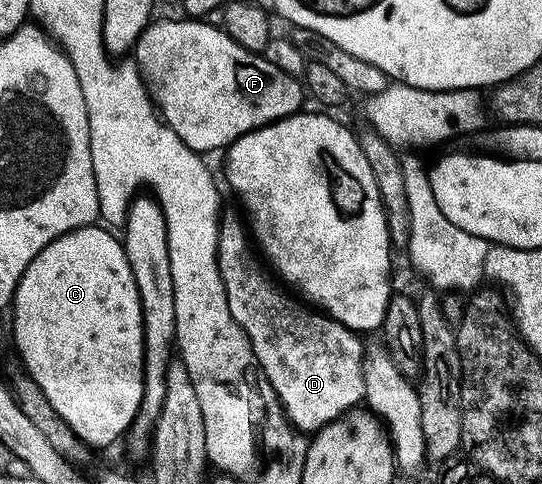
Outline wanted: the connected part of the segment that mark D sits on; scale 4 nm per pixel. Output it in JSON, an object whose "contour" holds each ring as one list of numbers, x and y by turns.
{"contour":[[221,219,218,264,230,314,247,334,256,361,275,390,288,423,305,434,315,434,327,424,347,417,359,405,356,403,364,400,366,344,351,328,325,316,282,286,251,247,245,221,243,224,240,220]]}

